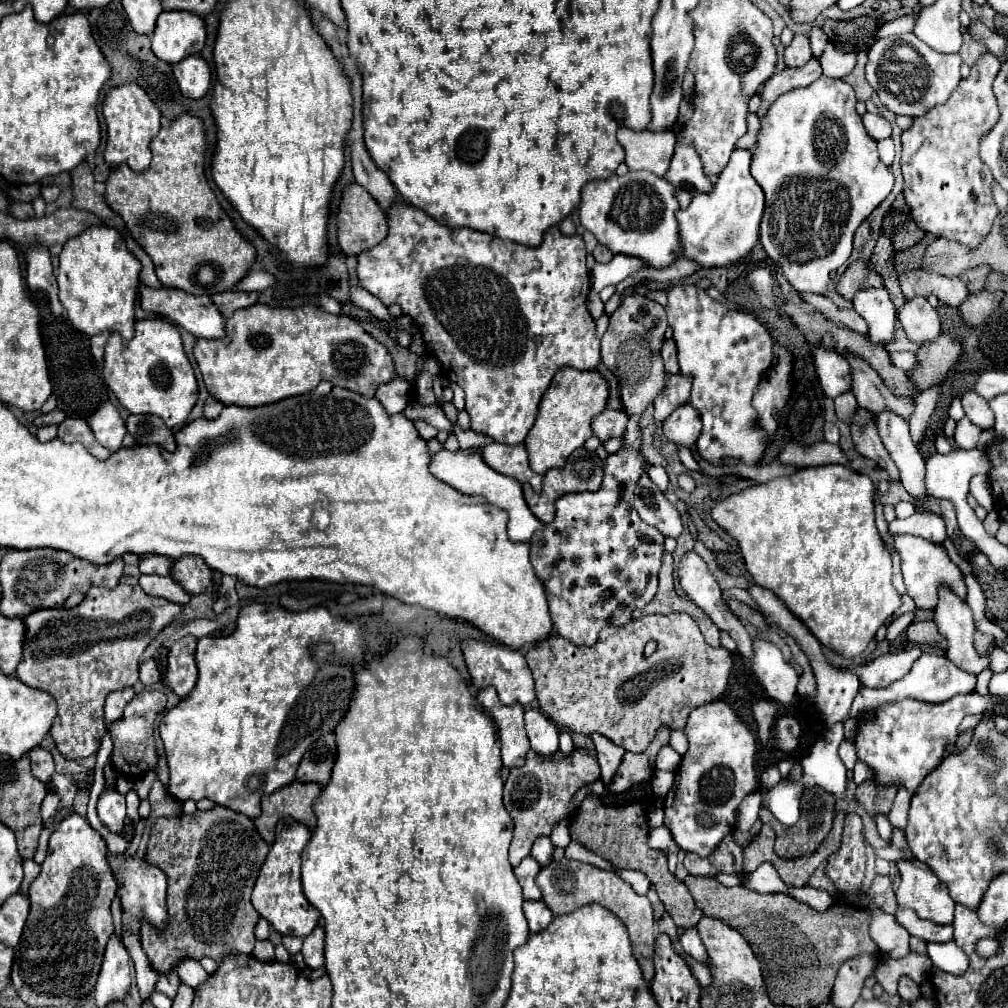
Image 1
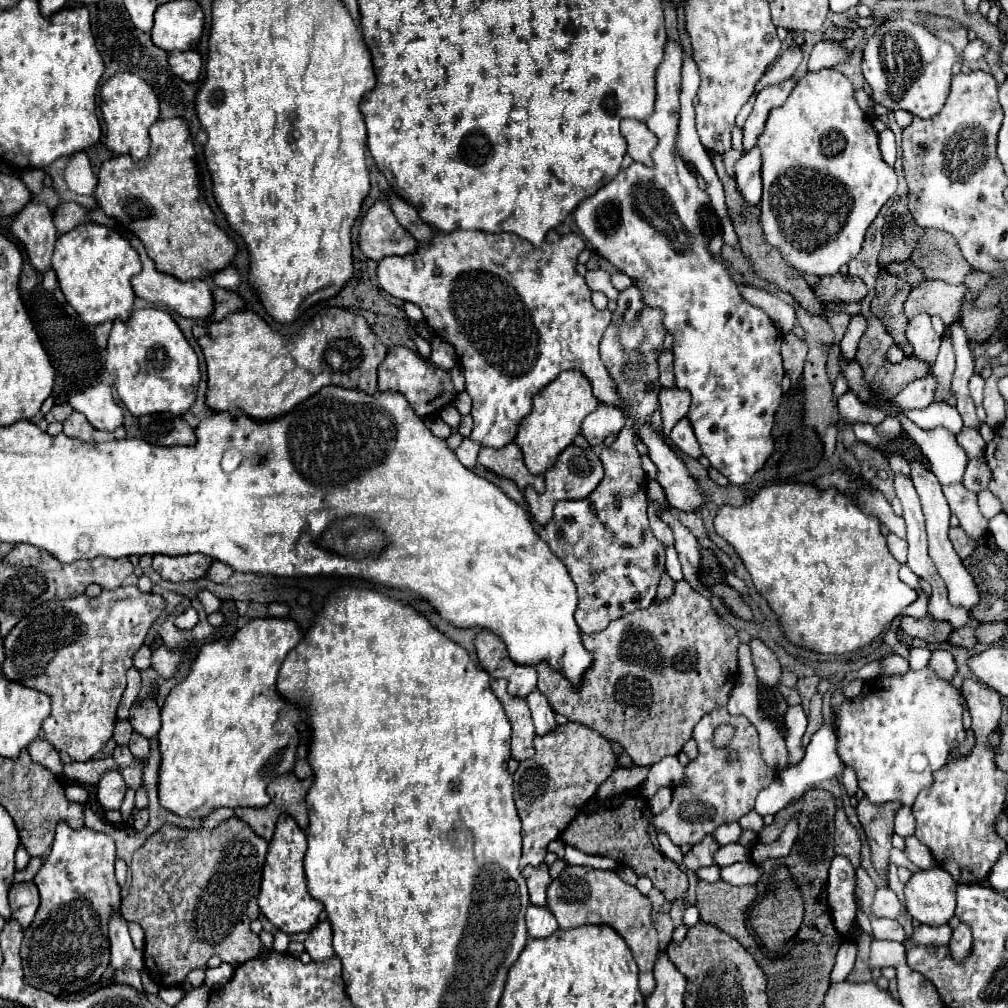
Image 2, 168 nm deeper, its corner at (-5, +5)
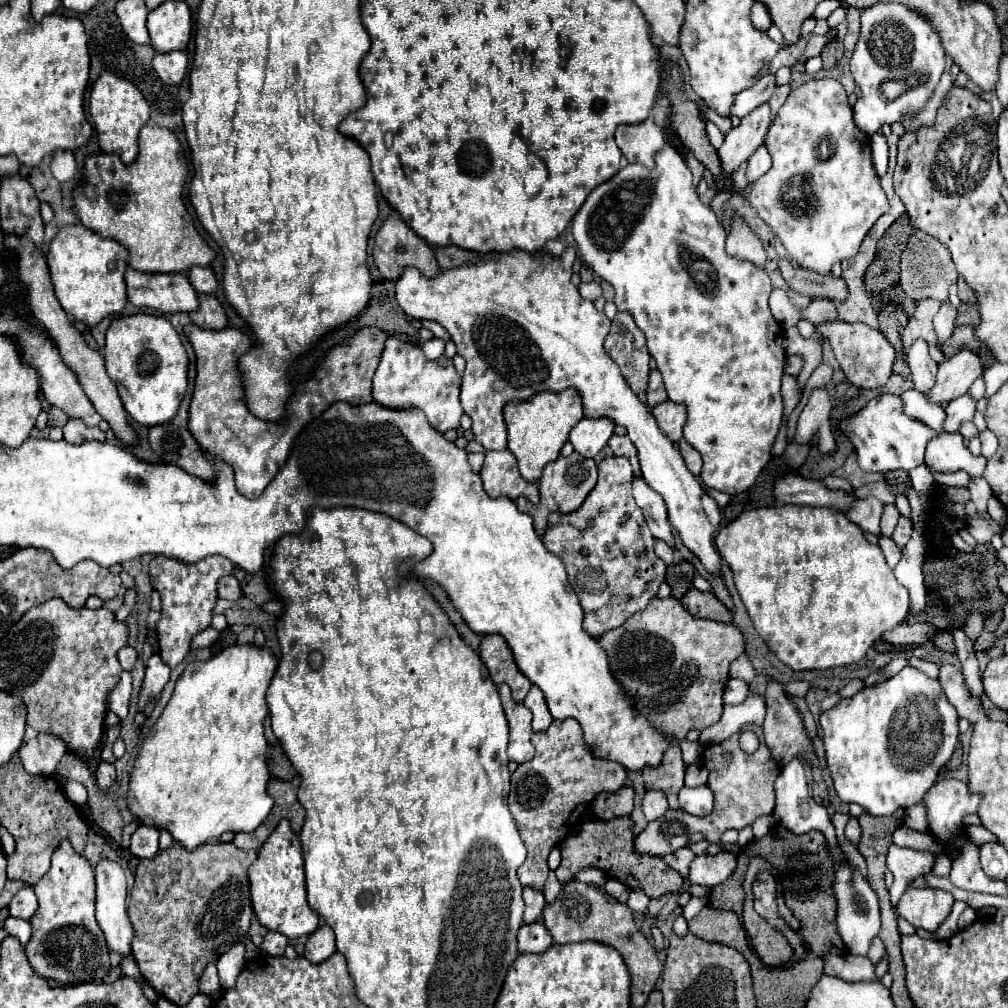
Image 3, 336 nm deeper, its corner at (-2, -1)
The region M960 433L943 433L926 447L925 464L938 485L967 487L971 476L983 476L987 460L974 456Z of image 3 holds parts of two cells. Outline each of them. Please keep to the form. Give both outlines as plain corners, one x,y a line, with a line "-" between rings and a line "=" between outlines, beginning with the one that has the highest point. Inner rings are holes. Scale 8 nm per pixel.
943,433
933,438
926,447
925,464
938,472
963,470
971,476
983,476
987,460
974,456
964,445
960,433
=
929,470
934,476
938,485
944,485
948,487
967,487
970,481
970,475
963,470
957,470
954,472
938,472

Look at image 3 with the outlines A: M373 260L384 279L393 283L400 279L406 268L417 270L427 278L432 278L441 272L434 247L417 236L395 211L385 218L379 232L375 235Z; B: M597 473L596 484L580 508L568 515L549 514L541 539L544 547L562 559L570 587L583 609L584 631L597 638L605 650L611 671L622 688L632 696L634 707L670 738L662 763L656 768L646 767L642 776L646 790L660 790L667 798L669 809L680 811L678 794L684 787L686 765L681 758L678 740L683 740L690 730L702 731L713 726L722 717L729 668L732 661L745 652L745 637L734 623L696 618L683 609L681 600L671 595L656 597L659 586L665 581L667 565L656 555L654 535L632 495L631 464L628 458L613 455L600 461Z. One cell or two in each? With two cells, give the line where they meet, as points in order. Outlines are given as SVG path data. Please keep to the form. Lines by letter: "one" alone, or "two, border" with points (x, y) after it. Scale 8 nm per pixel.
A: one
B: two, border (655, 597), (619, 626), (610, 629), (597, 638)

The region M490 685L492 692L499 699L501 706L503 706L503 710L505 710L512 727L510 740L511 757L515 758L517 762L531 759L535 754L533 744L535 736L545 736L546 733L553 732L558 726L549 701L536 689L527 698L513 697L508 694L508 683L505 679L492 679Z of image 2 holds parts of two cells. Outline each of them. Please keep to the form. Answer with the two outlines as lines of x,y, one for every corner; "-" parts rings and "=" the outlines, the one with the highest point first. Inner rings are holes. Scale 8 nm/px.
492,679
491,690
499,699
512,727
510,754
517,762
531,759
535,754
534,739
536,736
531,711
526,698
513,697
508,694
508,683
505,679
=
535,689
535,691
527,696
526,702
531,711
537,736
545,736
546,733
553,732
557,728
558,722
555,721
555,714
545,696

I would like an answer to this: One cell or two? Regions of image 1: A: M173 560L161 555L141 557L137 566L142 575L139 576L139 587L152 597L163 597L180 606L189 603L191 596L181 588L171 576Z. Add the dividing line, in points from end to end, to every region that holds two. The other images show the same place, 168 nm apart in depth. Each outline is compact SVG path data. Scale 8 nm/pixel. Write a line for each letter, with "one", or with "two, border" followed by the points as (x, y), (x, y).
A: two, border (142, 574), (156, 574), (170, 576)

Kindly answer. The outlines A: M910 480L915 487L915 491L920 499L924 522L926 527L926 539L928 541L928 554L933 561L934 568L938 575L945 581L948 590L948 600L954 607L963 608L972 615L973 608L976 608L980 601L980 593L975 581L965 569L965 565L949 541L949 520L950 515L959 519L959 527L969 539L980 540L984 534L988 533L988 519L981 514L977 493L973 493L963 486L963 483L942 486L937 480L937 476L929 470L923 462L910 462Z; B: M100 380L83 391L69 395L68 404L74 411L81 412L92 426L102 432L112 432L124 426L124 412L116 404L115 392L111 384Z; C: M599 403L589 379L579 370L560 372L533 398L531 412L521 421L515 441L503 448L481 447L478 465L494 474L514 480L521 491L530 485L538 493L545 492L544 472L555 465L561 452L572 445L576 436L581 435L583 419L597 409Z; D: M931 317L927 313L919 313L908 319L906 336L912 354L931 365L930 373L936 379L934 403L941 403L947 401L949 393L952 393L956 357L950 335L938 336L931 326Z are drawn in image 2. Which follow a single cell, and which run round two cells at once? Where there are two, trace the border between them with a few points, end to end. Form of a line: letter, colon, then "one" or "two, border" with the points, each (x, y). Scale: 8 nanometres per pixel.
A: two, border (942, 486), (942, 494), (948, 503), (950, 514)
B: one
C: two, border (514, 442), (520, 448), (526, 467), (532, 473), (543, 475)
D: two, border (942, 336), (940, 346), (931, 366)

